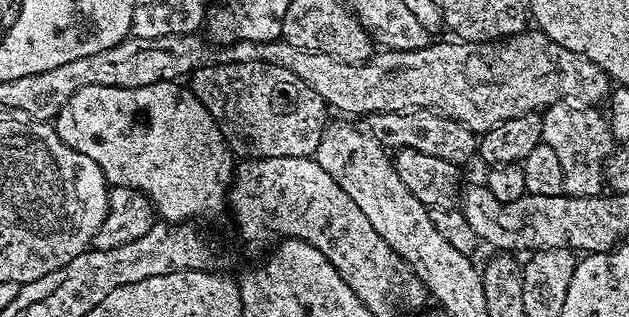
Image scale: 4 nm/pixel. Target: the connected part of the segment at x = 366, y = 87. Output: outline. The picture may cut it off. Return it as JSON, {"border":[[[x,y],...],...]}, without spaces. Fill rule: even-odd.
{"border":[[[526,31],[517,33],[514,37],[510,37],[503,41],[491,41],[488,43],[478,43],[475,41],[463,41],[453,39],[449,41],[441,41],[431,43],[426,49],[398,49],[396,51],[382,52],[376,59],[365,62],[364,65],[352,65],[351,63],[343,63],[339,59],[331,59],[331,55],[323,55],[315,51],[307,51],[299,47],[291,47],[291,43],[283,40],[276,41],[236,41],[234,45],[215,45],[210,43],[204,36],[197,33],[188,33],[187,35],[163,35],[159,39],[143,39],[142,37],[127,36],[119,43],[115,43],[115,47],[107,47],[107,51],[99,51],[90,57],[80,57],[71,63],[63,63],[63,67],[55,67],[57,73],[53,73],[53,77],[49,77],[49,71],[43,71],[45,77],[38,77],[37,81],[33,81],[33,93],[25,93],[25,97],[21,97],[21,93],[17,93],[17,105],[33,105],[33,109],[37,109],[37,115],[34,121],[52,122],[59,115],[59,111],[64,105],[69,104],[71,95],[75,95],[75,91],[79,91],[83,87],[95,87],[102,85],[103,87],[123,87],[124,89],[138,89],[139,87],[151,87],[160,81],[171,81],[174,83],[180,82],[182,79],[188,78],[196,69],[200,69],[203,65],[230,65],[231,63],[255,63],[262,61],[263,63],[271,63],[287,67],[293,75],[299,75],[299,79],[303,79],[303,83],[307,83],[307,87],[311,87],[314,91],[325,100],[326,106],[338,109],[341,113],[362,113],[368,115],[370,113],[403,113],[406,111],[432,111],[441,113],[445,117],[455,119],[459,123],[463,123],[475,134],[483,134],[491,131],[491,127],[499,127],[503,123],[507,123],[507,119],[512,117],[522,117],[528,113],[537,113],[549,108],[556,101],[568,101],[576,99],[578,101],[588,101],[590,103],[601,103],[608,98],[611,92],[611,78],[606,75],[600,67],[595,63],[591,63],[591,59],[587,59],[583,55],[575,55],[575,51],[567,51],[567,47],[559,47],[559,43],[555,43],[546,33],[540,31]]]}

